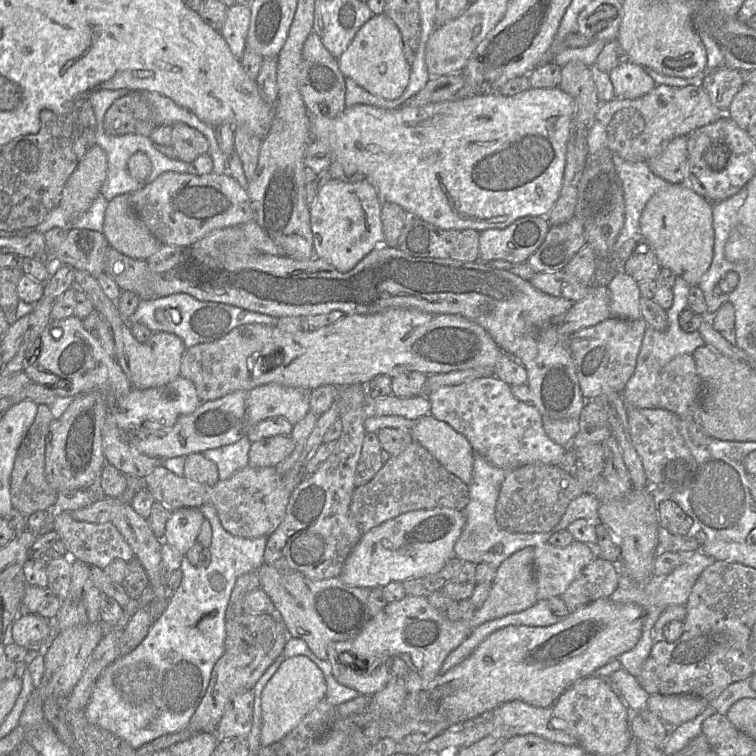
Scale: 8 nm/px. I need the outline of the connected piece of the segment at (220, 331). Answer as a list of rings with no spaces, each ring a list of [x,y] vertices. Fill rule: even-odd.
[[[186,293],[140,300],[136,311],[127,320],[128,324],[141,323],[152,332],[167,332],[180,337],[186,348],[196,344],[210,343],[221,339],[234,328],[245,324],[275,326],[277,317],[218,302],[199,301]]]

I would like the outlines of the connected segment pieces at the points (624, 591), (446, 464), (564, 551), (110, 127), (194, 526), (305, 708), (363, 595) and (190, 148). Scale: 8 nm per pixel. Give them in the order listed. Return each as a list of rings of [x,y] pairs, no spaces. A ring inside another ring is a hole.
[[[700,550],[676,553],[680,555],[680,563],[672,572],[665,576],[652,577],[641,585],[633,584],[628,588],[621,587],[619,578],[618,587],[609,599],[617,604],[638,605],[645,610],[651,606],[685,605],[700,574],[717,560],[705,555]]]
[[[427,414],[416,420],[411,431],[419,443],[450,473],[466,485],[473,479],[474,451],[469,441],[450,425]]]
[[[576,540],[566,547],[549,543],[534,547],[538,600],[560,597],[594,558],[592,547]]]
[[[129,91],[116,99],[104,117],[104,130],[110,136],[137,134],[149,137],[156,127],[152,107],[140,91]]]
[[[185,507],[172,510],[166,522],[163,541],[183,556],[197,541],[205,517],[199,508]]]
[[[298,655],[286,658],[262,692],[262,747],[278,743],[289,734],[306,714],[325,699],[326,689],[323,672],[308,657]]]
[[[263,563],[256,573],[260,580],[260,588],[269,596],[275,615],[284,624],[290,638],[303,640],[309,649],[321,660],[327,661],[327,646],[331,642],[346,641],[356,638],[372,615],[368,609],[370,589],[348,586],[339,577],[312,580],[297,571],[280,572]]]
[[[176,123],[171,127],[171,146],[179,160],[189,164],[199,155],[209,153],[208,140],[198,130],[184,123]]]

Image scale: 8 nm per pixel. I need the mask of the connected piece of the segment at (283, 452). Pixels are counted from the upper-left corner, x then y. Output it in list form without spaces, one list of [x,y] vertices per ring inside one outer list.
[[[276,435],[252,442],[249,449],[249,466],[253,468],[275,467],[294,450],[290,435]]]

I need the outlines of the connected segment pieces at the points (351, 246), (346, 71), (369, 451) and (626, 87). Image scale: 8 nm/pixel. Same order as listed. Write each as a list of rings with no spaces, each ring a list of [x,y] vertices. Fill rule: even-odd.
[[[331,179],[317,191],[310,208],[314,255],[340,272],[353,269],[375,247],[385,243],[381,220],[381,199],[368,180],[355,183]]]
[[[374,14],[356,33],[348,48],[337,59],[345,77],[351,77],[358,85],[375,96],[393,100],[399,98],[408,86],[412,66],[404,54],[401,32],[395,22],[386,14]]]
[[[366,432],[355,473],[355,487],[370,482],[380,471],[383,464],[382,447],[376,433]]]
[[[631,60],[618,65],[609,72],[615,96],[636,99],[650,92],[657,84],[645,69]]]

